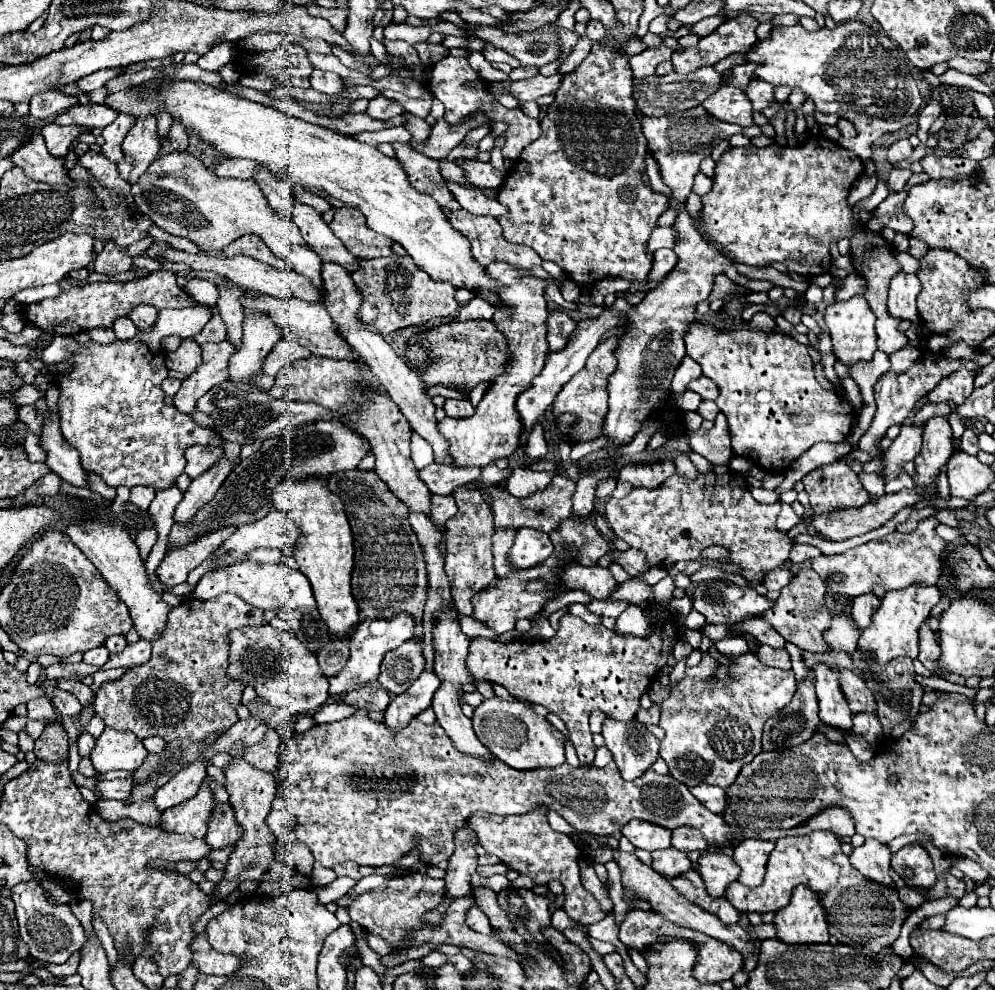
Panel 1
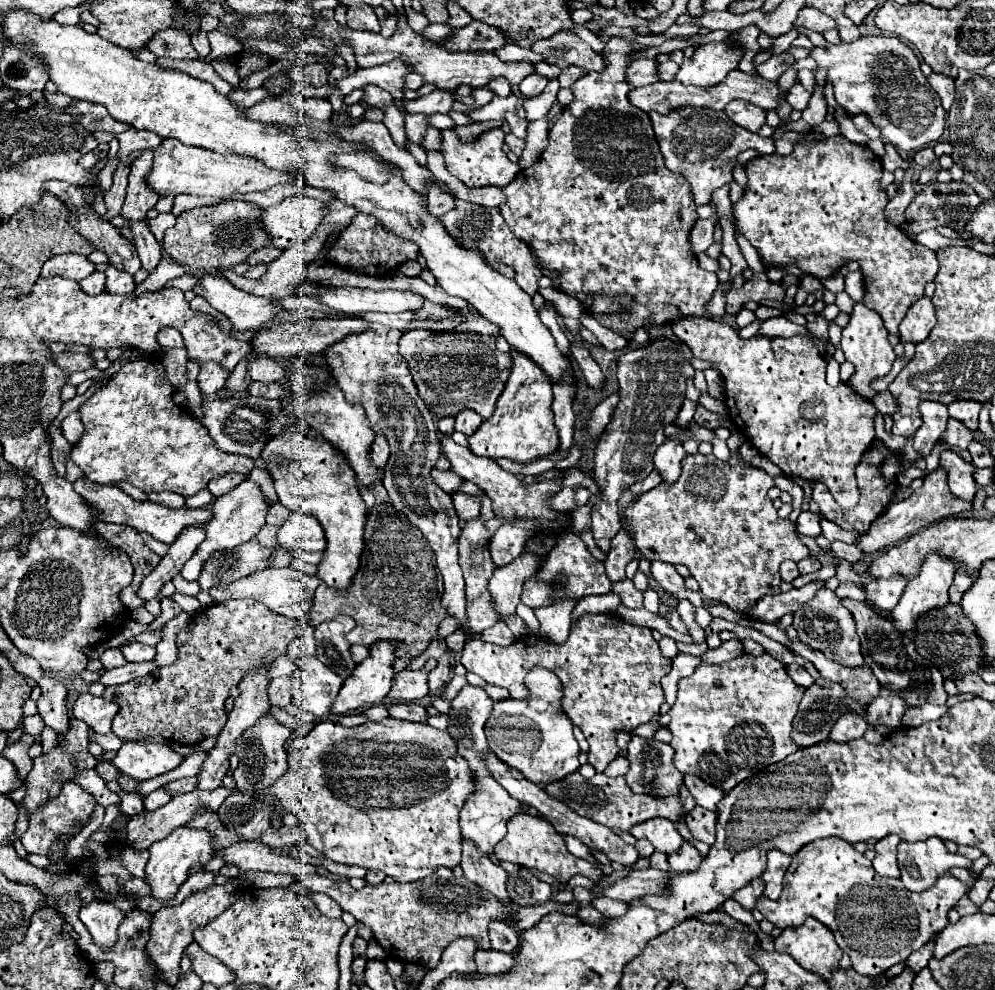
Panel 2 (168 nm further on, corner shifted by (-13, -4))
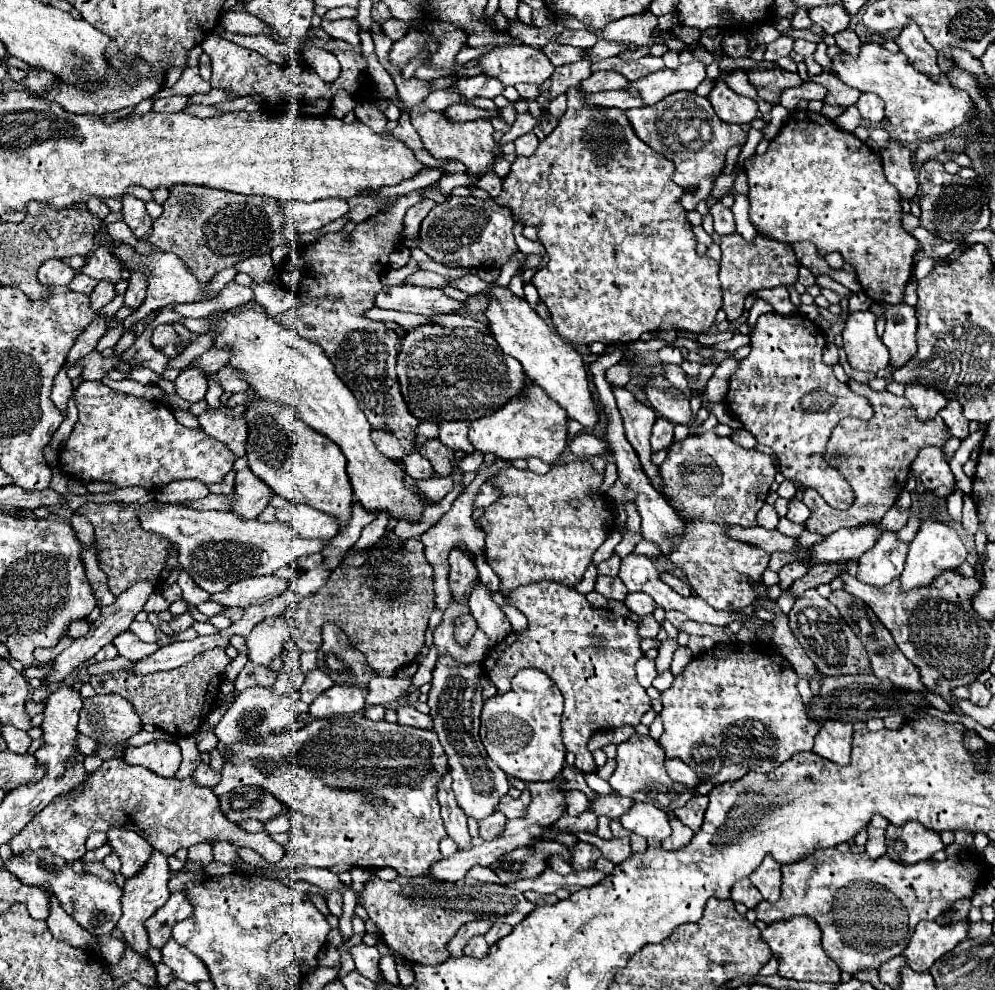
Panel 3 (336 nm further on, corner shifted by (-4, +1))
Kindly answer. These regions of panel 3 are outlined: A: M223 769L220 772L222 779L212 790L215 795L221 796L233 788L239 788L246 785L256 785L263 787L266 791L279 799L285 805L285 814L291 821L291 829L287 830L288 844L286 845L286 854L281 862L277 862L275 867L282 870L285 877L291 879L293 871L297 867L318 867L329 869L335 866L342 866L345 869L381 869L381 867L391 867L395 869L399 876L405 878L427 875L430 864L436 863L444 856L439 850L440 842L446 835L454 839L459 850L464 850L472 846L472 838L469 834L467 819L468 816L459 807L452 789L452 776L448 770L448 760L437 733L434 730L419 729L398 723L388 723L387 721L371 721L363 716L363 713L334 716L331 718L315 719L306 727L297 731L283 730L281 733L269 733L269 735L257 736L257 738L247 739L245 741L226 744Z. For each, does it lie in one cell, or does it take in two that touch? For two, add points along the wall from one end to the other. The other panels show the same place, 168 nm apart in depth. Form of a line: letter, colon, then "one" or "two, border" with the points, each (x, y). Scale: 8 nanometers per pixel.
A: two, border (448, 770), (436, 785), (436, 801), (439, 805), (439, 813), (447, 834)

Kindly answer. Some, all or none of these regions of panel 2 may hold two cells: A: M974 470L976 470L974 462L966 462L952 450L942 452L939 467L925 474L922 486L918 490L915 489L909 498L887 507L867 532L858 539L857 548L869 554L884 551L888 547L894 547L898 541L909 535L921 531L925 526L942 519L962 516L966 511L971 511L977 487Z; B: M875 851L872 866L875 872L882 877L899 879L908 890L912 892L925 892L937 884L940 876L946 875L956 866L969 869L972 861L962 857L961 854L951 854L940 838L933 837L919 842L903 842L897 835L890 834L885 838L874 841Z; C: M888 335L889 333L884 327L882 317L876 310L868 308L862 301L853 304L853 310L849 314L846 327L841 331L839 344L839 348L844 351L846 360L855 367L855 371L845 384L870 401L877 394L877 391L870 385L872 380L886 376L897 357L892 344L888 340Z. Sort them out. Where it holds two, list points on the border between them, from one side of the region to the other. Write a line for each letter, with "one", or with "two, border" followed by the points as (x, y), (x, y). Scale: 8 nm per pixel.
A: two, border (939, 467), (945, 470), (947, 484), (954, 494), (965, 501), (973, 500)
B: two, border (901, 841), (897, 845), (896, 856), (900, 872), (899, 879)
C: one

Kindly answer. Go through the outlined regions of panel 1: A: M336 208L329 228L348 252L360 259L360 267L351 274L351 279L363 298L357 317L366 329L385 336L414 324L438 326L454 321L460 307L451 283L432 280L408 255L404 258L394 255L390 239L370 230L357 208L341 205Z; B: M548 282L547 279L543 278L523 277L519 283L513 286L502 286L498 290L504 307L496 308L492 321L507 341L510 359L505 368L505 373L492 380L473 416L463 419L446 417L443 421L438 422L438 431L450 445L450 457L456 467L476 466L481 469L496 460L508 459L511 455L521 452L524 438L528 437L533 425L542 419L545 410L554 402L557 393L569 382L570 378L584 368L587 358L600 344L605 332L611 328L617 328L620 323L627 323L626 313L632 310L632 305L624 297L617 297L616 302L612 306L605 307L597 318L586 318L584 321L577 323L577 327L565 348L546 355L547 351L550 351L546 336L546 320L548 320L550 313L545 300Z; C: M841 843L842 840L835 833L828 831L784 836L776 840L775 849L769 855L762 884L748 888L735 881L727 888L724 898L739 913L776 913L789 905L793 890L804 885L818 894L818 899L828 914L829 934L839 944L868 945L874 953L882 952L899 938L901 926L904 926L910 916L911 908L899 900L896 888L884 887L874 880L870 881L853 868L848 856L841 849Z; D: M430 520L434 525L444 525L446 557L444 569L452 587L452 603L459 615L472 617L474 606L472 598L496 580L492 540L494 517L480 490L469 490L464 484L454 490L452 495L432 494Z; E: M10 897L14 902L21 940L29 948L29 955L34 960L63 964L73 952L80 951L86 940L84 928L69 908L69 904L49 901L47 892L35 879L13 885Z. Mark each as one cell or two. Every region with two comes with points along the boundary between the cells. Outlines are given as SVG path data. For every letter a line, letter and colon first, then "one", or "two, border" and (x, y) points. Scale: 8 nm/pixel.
A: two, border (392, 254), (363, 258), (360, 261)
B: two, border (546, 355), (541, 370), (529, 386), (516, 398), (515, 409), (520, 417), (523, 438)
C: one
D: two, border (452, 494), (457, 511), (443, 524)
E: one

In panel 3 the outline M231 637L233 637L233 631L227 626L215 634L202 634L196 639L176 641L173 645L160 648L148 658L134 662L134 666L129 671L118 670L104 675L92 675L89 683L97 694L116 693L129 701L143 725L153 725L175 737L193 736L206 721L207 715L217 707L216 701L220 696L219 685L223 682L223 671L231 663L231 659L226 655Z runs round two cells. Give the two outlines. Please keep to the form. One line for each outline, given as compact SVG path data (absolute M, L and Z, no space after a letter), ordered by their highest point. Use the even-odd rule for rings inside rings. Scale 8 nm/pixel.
M227 626L215 634L198 635L196 639L176 641L173 645L160 648L148 658L134 662L130 672L136 675L147 675L159 671L170 671L185 665L205 651L221 647L227 650L229 640L233 637L231 627Z
M217 647L205 651L178 669L159 671L147 675L136 675L128 670L118 670L104 675L92 675L89 683L97 694L116 693L129 701L143 725L153 725L175 737L193 736L217 707L219 688L223 682L224 670L231 663L226 649Z

